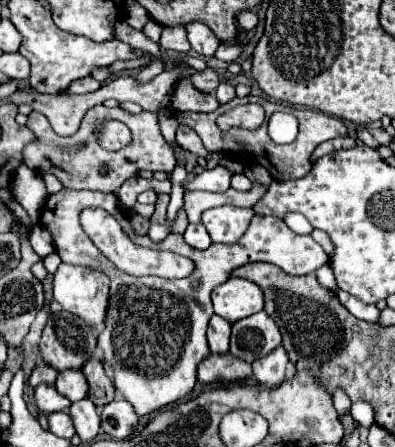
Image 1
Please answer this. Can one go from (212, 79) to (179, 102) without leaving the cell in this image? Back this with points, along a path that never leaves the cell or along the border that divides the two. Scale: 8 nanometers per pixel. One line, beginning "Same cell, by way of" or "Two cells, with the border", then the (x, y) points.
Two cells, with the border (188, 78), (191, 80), (191, 83), (201, 93), (214, 94)

